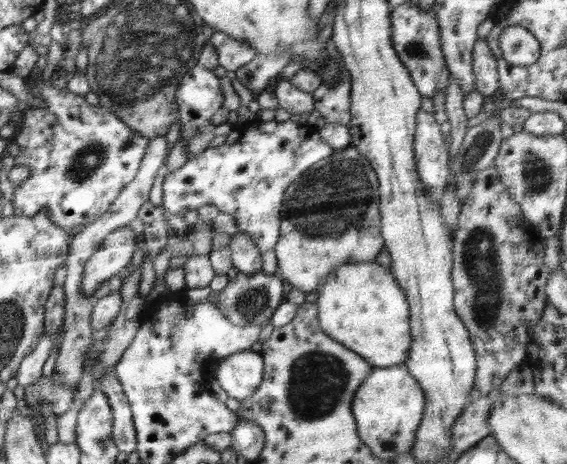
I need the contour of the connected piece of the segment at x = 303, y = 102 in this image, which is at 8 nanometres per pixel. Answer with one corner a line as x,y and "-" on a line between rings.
279,78
272,85
279,108
291,114
311,113
315,110
315,98
312,93
307,93
293,87
290,81

